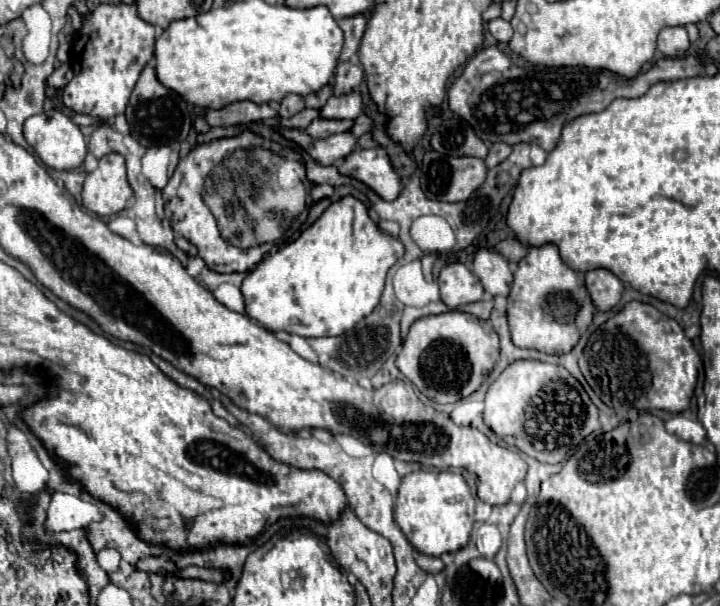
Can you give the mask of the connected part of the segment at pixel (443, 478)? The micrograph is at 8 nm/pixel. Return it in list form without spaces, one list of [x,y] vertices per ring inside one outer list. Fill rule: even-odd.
[[[420,469],[402,479],[396,495],[394,519],[416,551],[440,557],[444,553],[456,553],[468,545],[474,525],[474,505],[476,501],[470,487],[460,473]]]

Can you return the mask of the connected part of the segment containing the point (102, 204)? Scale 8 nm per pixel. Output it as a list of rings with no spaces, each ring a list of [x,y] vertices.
[[[118,153],[104,155],[98,167],[86,173],[82,185],[82,205],[98,215],[114,215],[122,211],[132,197],[126,179],[126,163]]]

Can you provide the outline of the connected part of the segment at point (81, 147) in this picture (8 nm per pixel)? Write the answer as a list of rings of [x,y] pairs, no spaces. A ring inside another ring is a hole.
[[[56,109],[28,117],[24,121],[24,139],[38,153],[38,157],[42,159],[44,165],[58,169],[58,171],[68,171],[68,169],[80,167],[88,153],[88,145],[86,145],[86,139],[82,135],[80,127],[74,125],[70,117],[66,117],[64,113],[60,113]]]

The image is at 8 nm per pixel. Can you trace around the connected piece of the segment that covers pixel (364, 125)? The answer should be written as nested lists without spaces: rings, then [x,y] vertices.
[[[362,113],[360,116],[361,117],[355,119],[354,125],[351,128],[351,133],[353,133],[357,138],[365,133],[369,133],[372,129],[371,118],[365,113]]]

